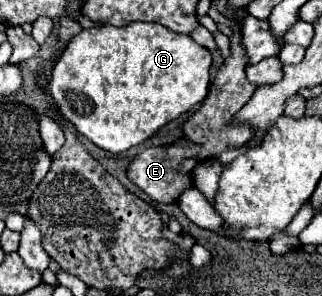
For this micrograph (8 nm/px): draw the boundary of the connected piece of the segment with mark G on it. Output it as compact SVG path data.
M132 22L120 28L106 24L82 30L76 38L72 38L52 68L48 90L62 116L72 122L82 136L106 152L120 154L142 144L162 126L200 104L208 94L210 64L210 50L196 44L188 34L182 36L160 24L148 22Z

